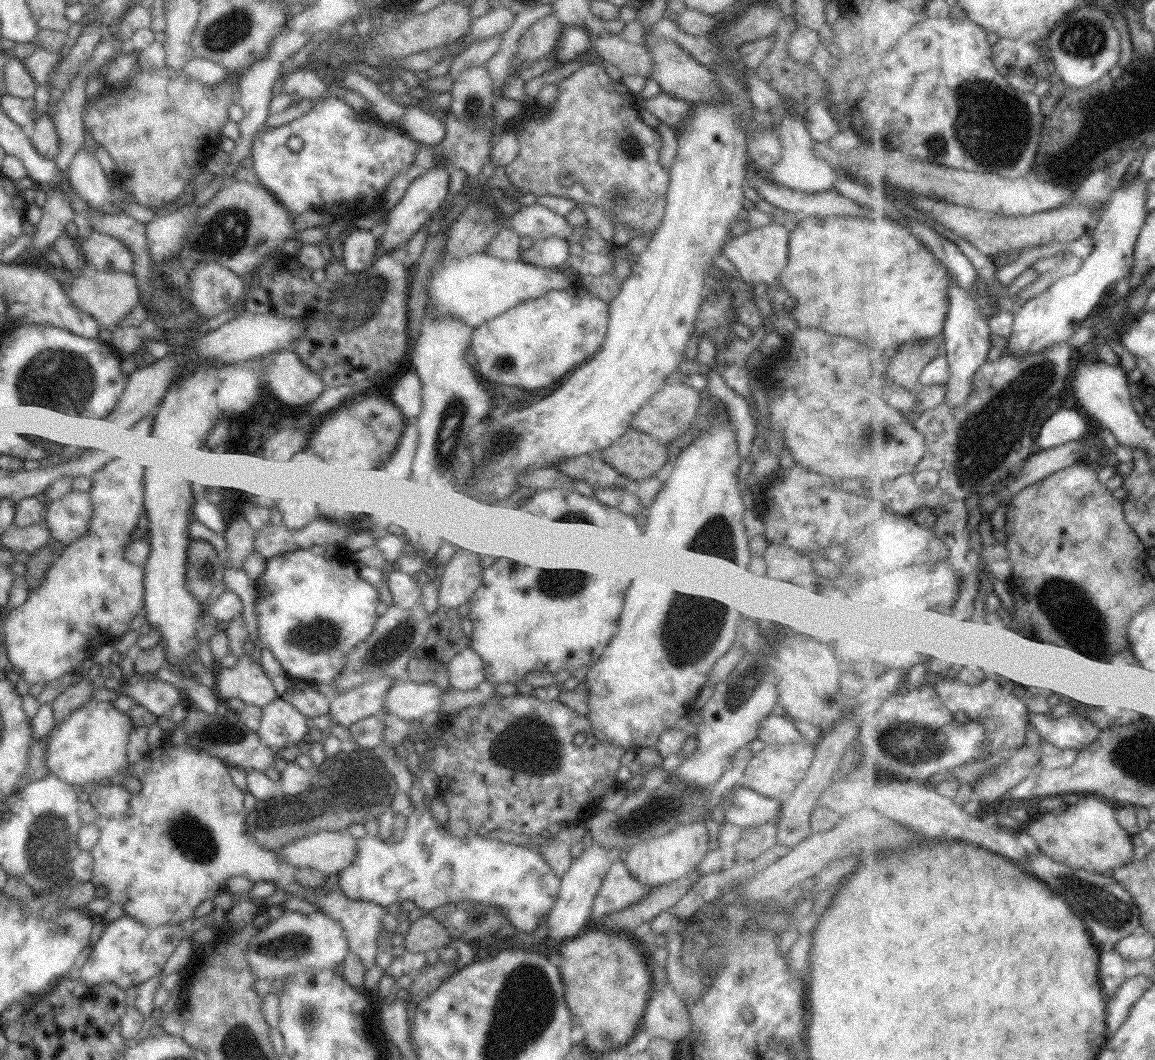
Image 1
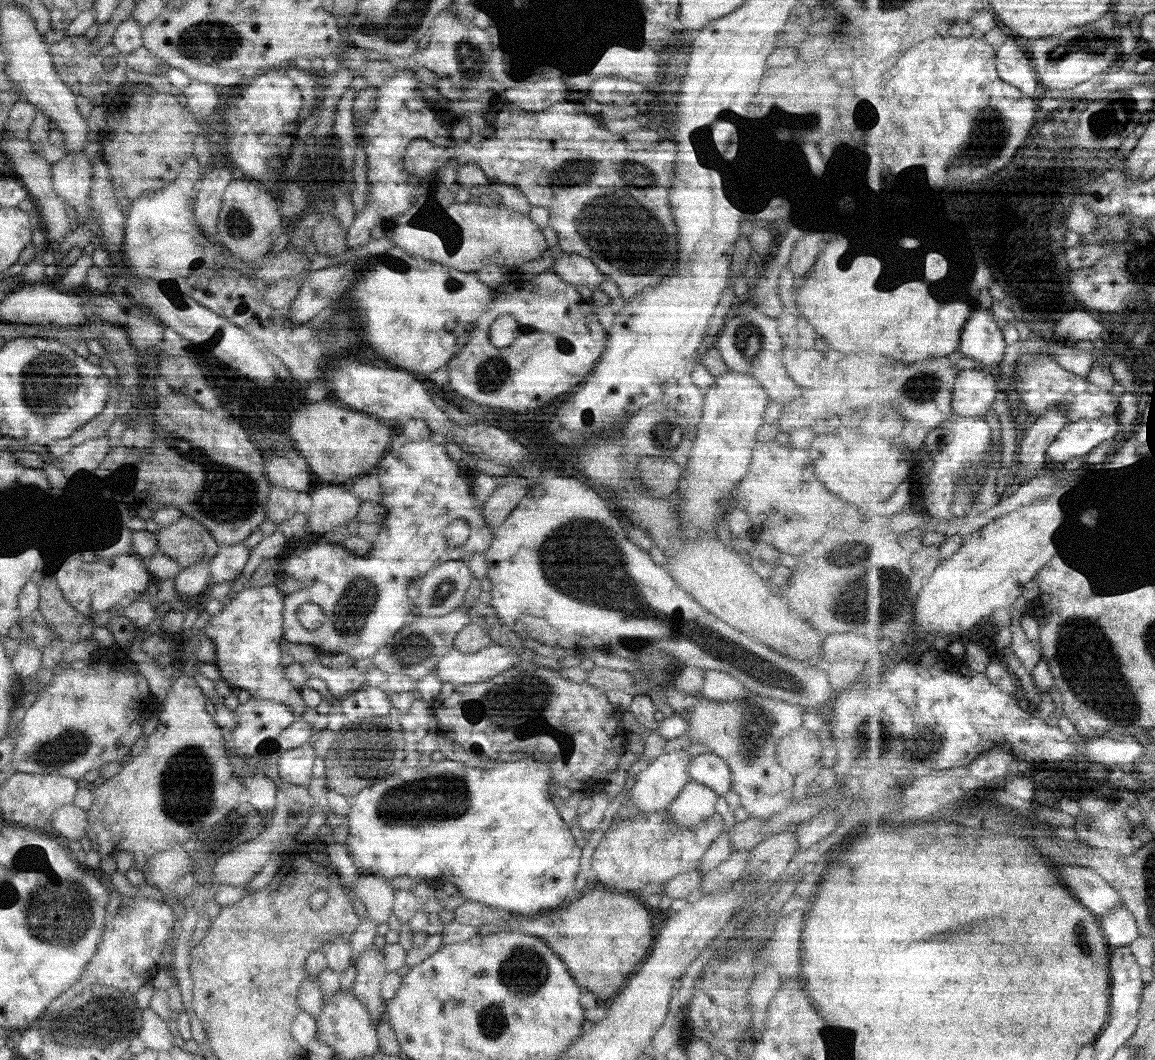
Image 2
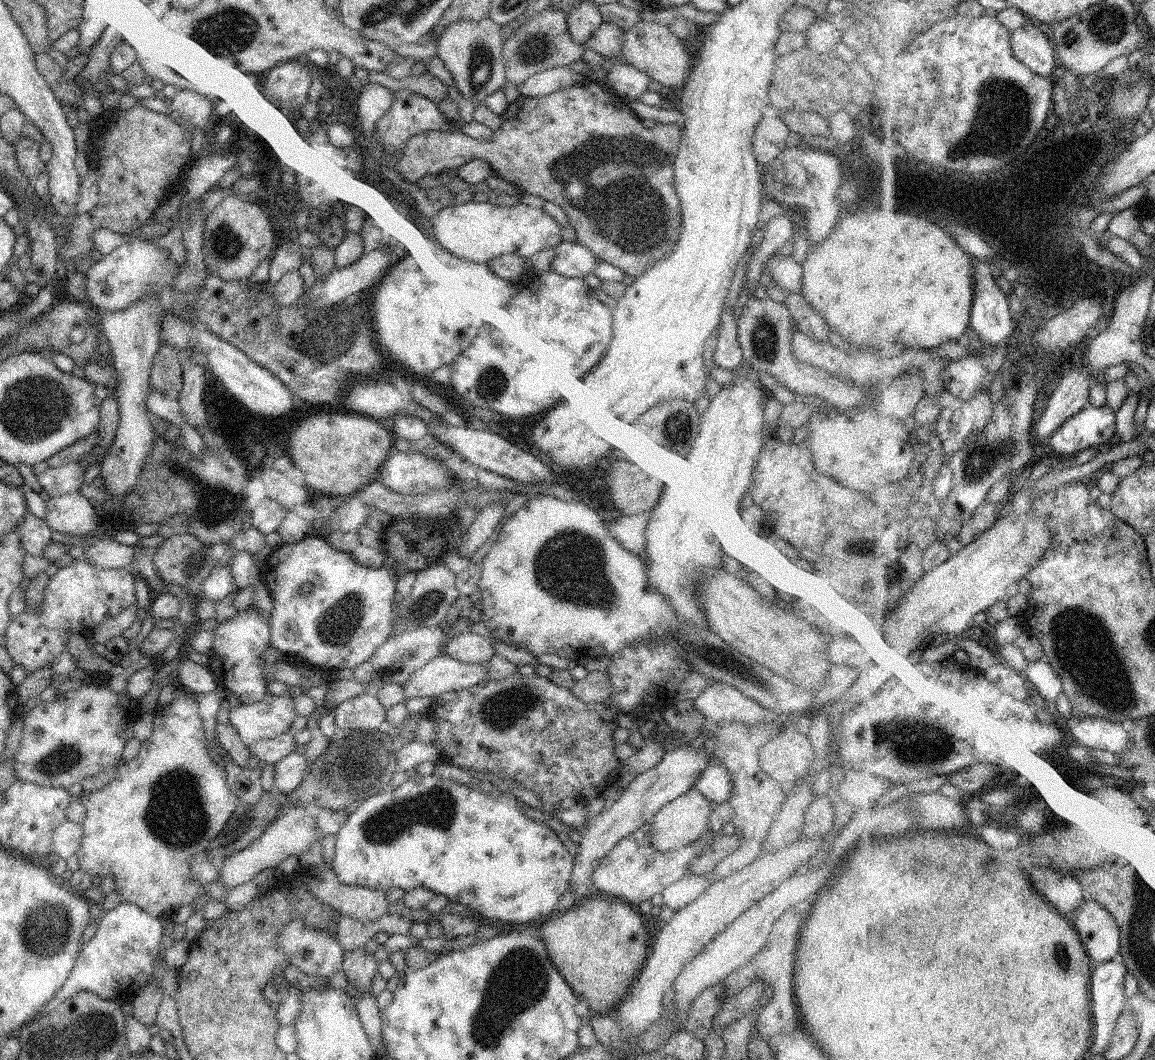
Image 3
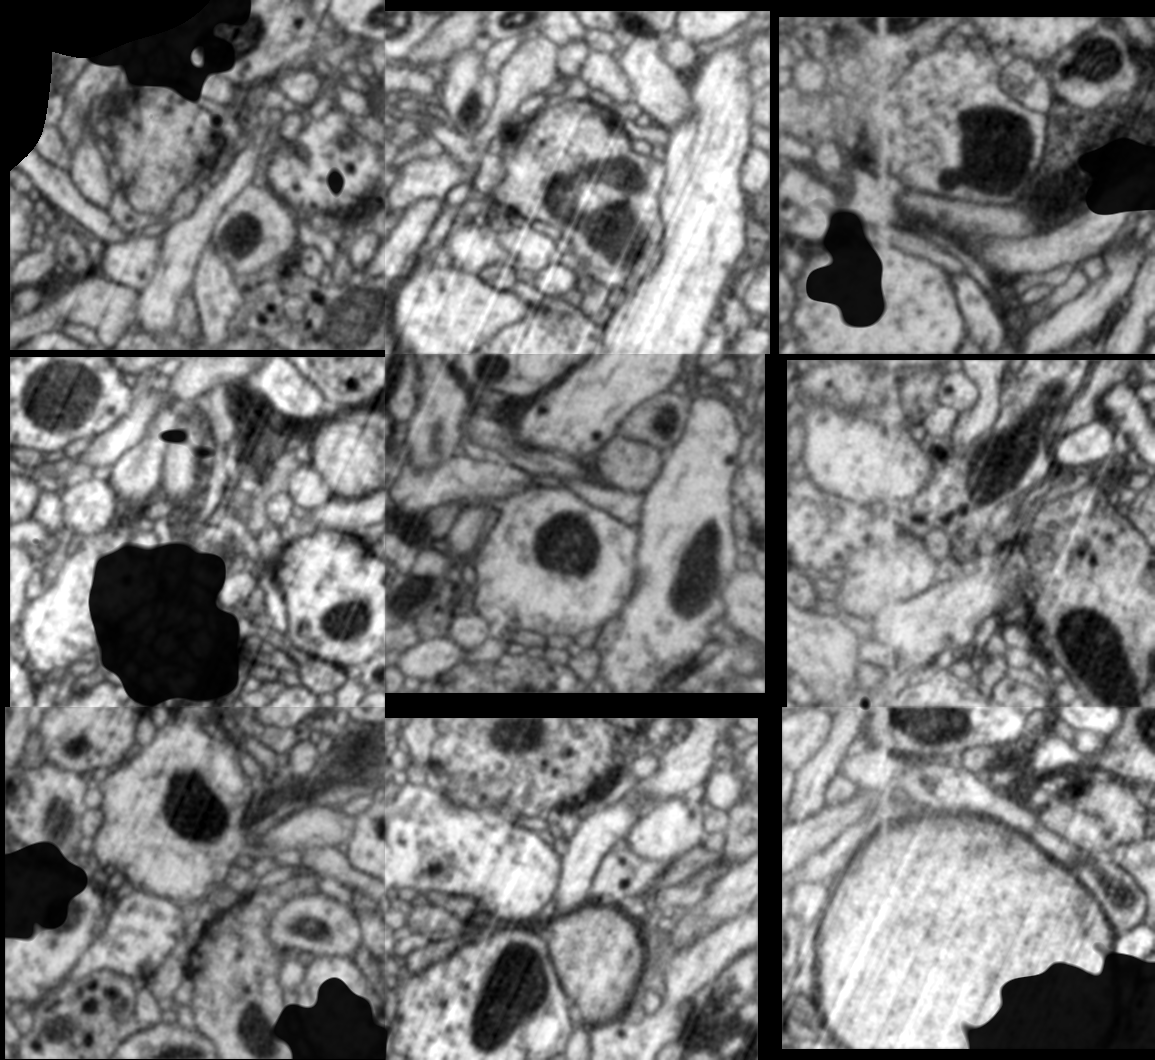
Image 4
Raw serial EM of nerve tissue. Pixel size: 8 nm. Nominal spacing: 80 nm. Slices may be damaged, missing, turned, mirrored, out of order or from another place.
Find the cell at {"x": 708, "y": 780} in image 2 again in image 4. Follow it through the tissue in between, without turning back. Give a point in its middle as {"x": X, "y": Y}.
{"x": 723, "y": 789}

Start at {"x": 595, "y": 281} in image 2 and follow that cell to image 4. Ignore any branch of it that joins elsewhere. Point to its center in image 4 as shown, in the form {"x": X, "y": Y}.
{"x": 553, "y": 281}

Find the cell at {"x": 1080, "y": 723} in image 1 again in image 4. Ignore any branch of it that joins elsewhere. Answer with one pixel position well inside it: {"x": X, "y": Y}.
{"x": 1104, "y": 718}

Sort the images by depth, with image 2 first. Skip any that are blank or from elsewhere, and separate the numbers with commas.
2, 3, 4, 1

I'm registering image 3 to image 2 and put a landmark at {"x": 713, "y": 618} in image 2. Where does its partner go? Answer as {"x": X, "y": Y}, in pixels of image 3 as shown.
{"x": 705, "y": 628}

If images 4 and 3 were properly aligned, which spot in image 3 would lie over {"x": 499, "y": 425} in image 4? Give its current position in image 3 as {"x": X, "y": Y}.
{"x": 502, "y": 443}

